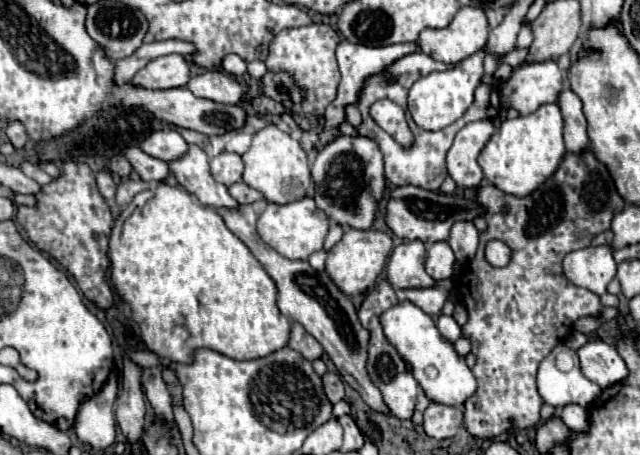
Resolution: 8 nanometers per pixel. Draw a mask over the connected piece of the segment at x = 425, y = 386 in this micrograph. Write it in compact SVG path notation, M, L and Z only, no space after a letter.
M402 302L386 310L380 322L386 338L398 350L398 354L410 364L418 384L432 402L446 406L462 406L476 392L476 378L472 370L466 366L464 356L460 356L454 350L452 342L440 336L434 320L424 310L420 310L412 302Z

